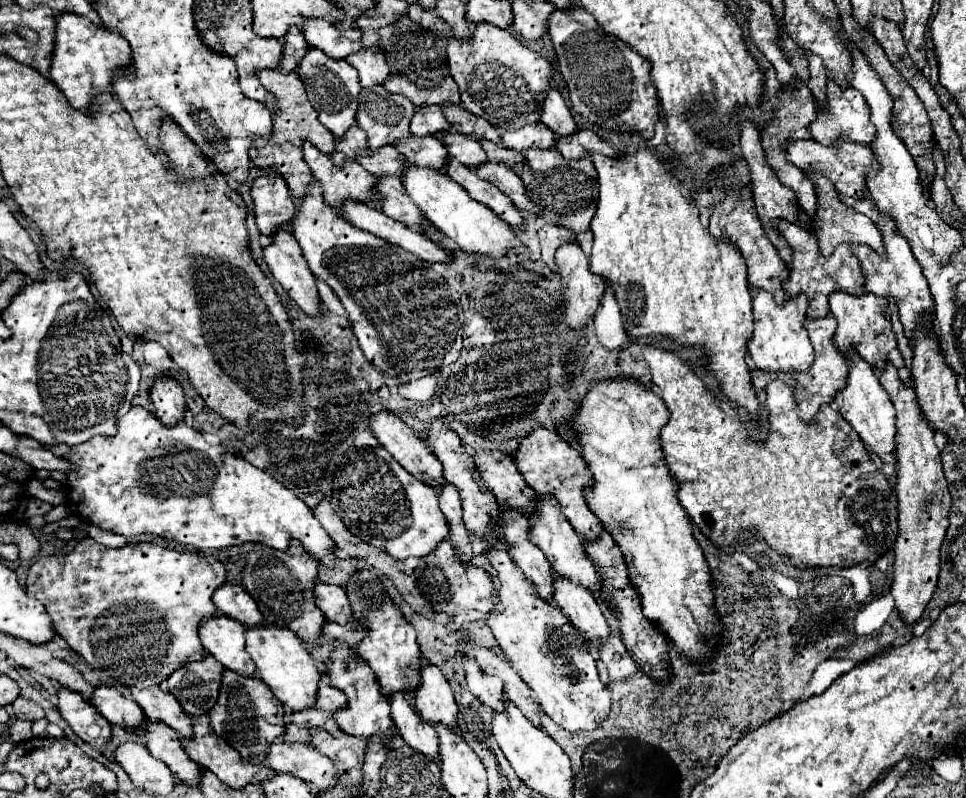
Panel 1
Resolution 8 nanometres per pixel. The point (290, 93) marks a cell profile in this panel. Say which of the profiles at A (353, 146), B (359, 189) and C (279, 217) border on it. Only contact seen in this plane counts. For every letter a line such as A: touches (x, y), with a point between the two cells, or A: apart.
A: touches (334, 147)
B: touches (305, 160)
C: touches (283, 180)

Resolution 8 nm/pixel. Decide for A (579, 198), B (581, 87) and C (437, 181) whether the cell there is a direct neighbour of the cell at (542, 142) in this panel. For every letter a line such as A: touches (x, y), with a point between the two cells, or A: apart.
A: touches (539, 148)
B: apart
C: apart

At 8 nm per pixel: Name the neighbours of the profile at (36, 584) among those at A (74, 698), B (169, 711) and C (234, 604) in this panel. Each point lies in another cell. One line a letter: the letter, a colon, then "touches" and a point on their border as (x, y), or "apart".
A: apart
B: touches (145, 686)
C: touches (212, 595)

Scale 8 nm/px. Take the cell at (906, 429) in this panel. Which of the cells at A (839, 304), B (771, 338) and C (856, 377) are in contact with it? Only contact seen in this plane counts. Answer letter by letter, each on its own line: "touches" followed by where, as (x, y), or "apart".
A: touches (897, 370)
B: apart
C: touches (893, 407)

